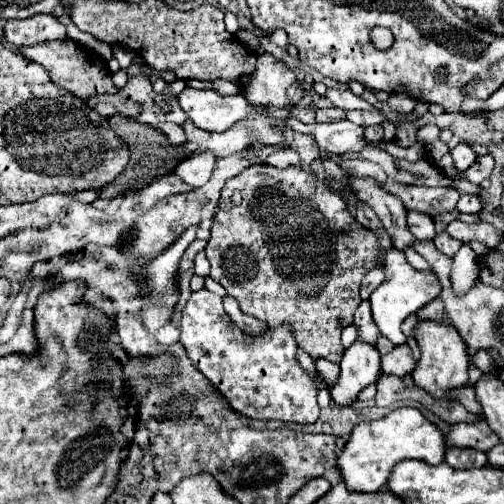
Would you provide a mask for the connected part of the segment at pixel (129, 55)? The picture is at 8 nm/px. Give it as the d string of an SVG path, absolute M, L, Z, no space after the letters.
M113 45L113 53L115 53L115 59L119 61L121 69L127 69L131 65L131 59L133 59L133 51L131 49L125 49L125 47L119 47L119 45Z

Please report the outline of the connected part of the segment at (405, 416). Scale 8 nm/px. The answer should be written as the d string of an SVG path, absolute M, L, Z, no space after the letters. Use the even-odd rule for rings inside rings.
M399 407L377 421L355 425L351 431L351 439L337 459L337 465L343 471L347 489L373 493L381 491L387 485L389 475L399 461L419 459L431 465L439 465L445 459L445 449L445 435L435 423L425 419L423 413L415 407Z

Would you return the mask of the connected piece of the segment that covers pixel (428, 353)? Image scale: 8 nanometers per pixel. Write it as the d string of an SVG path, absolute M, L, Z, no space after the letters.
M421 319L421 321L417 321L413 333L415 333L415 341L421 349L421 359L413 371L413 379L415 379L417 387L421 387L421 389L429 391L433 397L441 399L447 395L449 389L461 387L467 383L467 367L469 367L467 343L451 323Z

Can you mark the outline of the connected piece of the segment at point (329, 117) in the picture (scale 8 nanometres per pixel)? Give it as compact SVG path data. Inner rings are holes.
M315 107L315 121L317 123L333 123L333 121L341 121L343 117L345 117L345 111L339 107L329 107L329 109Z

